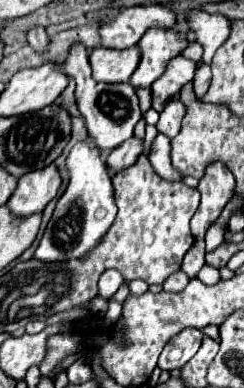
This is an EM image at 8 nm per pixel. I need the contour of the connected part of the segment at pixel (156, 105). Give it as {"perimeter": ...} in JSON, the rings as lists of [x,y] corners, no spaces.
{"perimeter":[[[182,55],[172,59],[168,63],[166,73],[160,79],[156,79],[150,87],[150,91],[152,91],[152,109],[162,113],[166,103],[170,99],[174,99],[180,93],[180,89],[194,79],[194,71],[196,71],[194,61],[190,61]]]}

